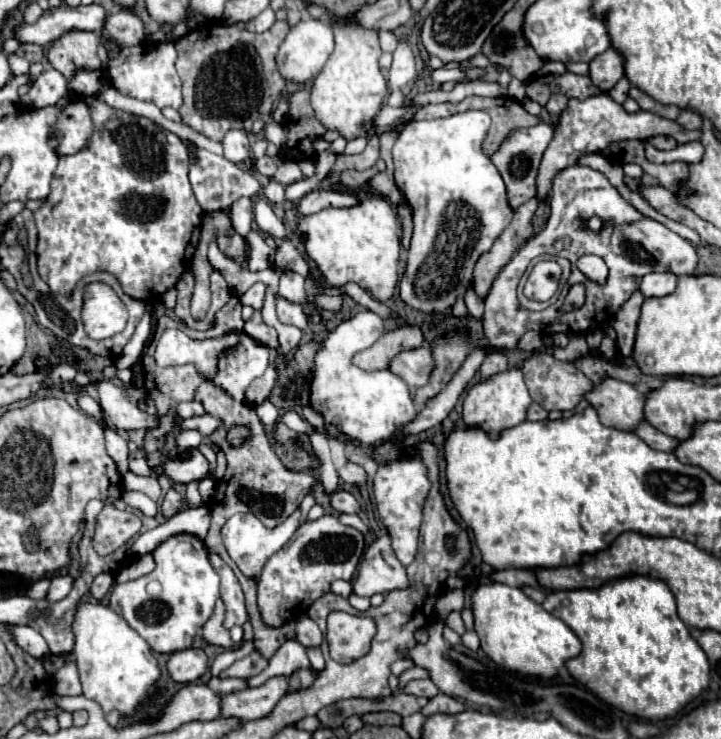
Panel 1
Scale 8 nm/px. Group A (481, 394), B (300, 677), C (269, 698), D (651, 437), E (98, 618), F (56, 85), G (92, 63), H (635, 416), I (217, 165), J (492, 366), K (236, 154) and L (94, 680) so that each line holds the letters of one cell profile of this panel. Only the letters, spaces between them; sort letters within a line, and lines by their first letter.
A
B
C
D
E L
F
G
H
I
J
K

